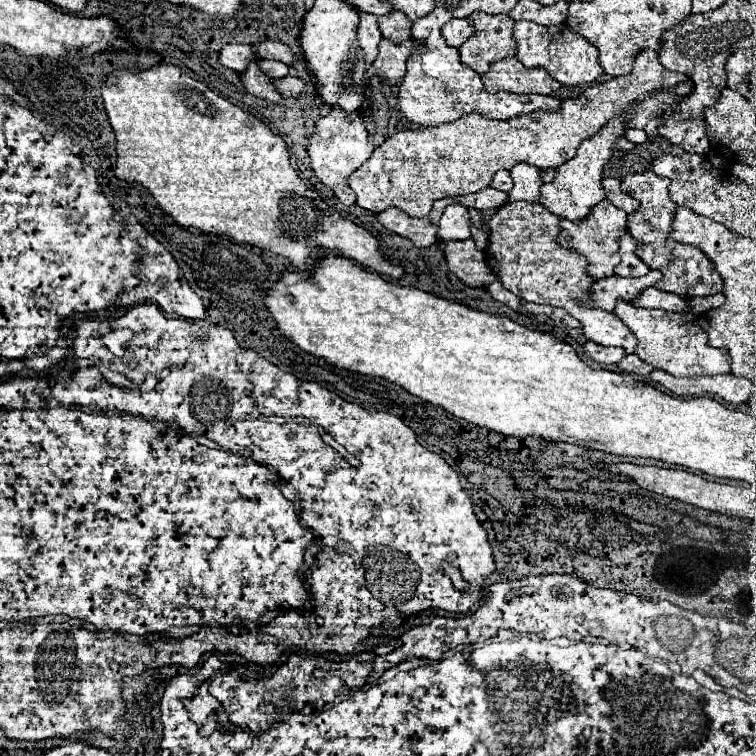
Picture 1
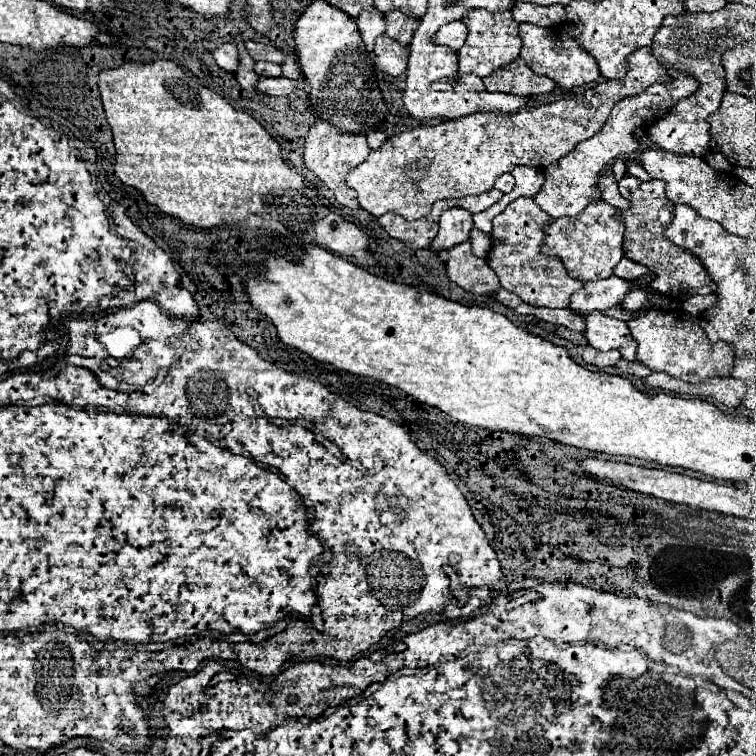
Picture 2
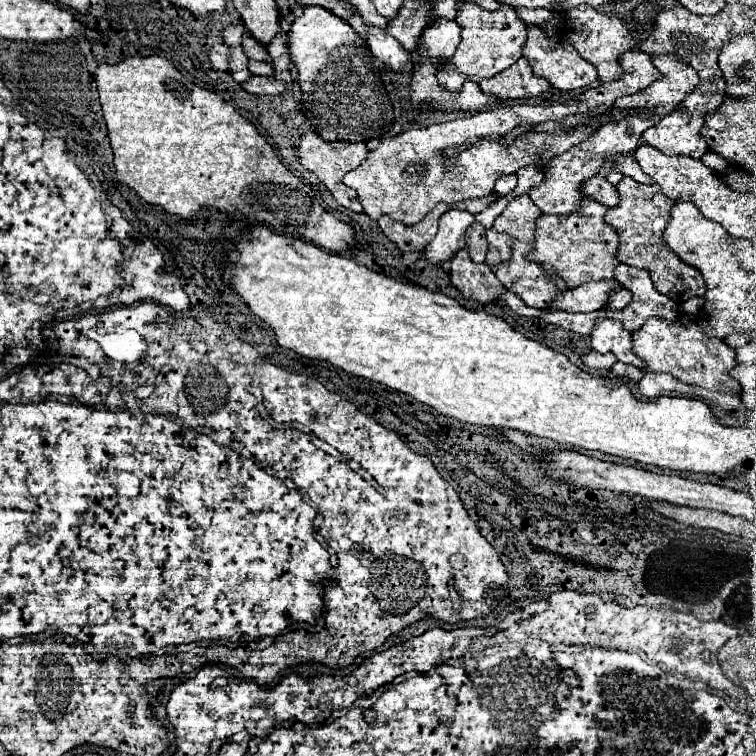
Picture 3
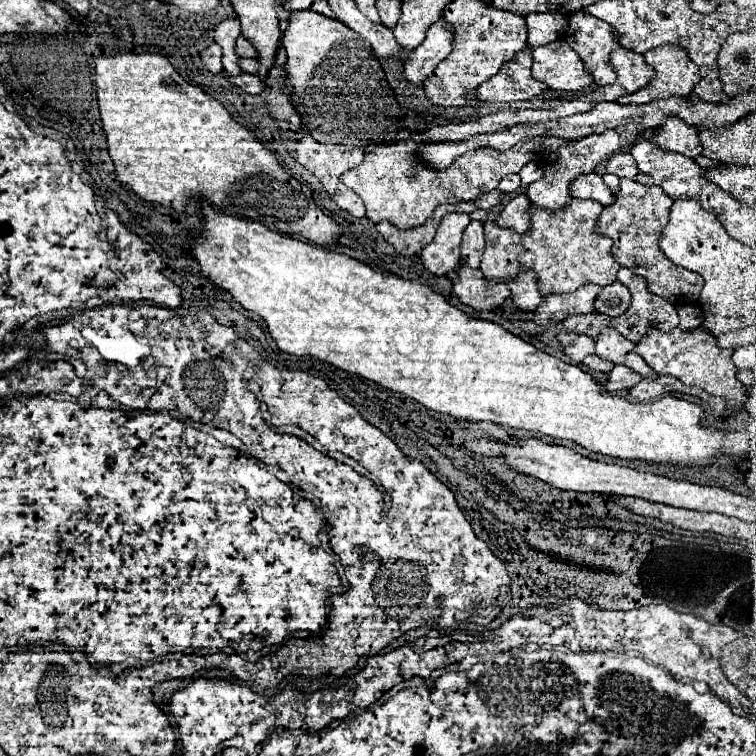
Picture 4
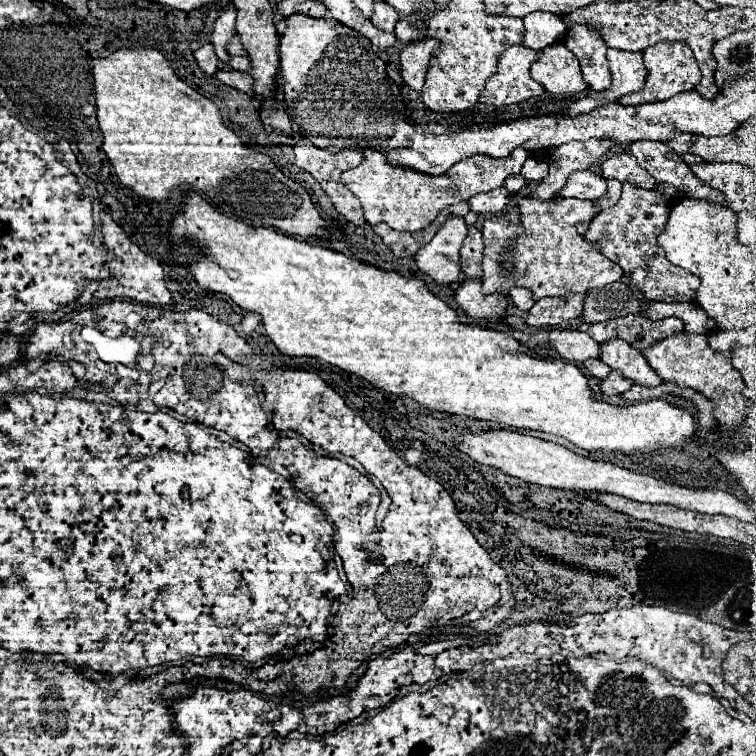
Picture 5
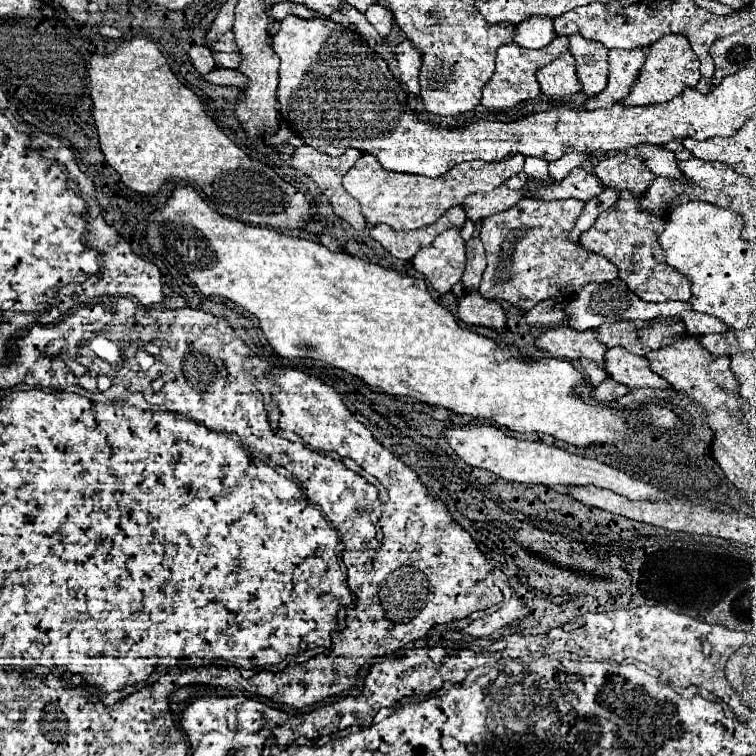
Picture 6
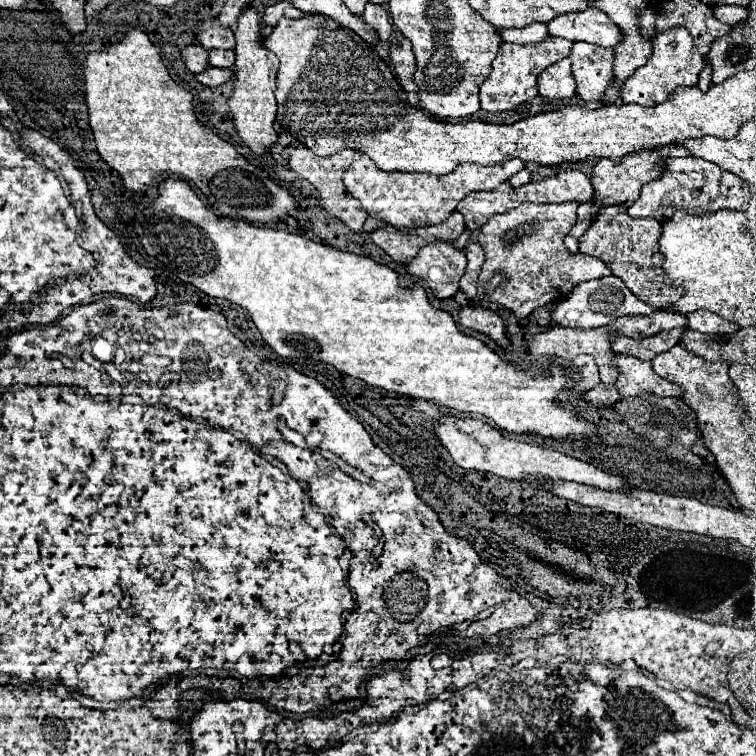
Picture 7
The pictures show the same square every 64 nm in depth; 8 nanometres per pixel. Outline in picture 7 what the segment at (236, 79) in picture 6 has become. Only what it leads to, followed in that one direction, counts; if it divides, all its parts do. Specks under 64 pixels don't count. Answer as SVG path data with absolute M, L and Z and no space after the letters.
M206 68L204 72L196 74L196 80L204 86L220 86L222 82L228 82L232 78L232 70L224 70L224 68Z

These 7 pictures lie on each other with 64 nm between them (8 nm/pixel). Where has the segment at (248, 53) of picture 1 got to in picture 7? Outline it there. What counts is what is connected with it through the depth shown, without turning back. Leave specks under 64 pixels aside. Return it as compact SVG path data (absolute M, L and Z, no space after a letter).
M198 44L186 46L186 48L180 52L180 56L182 56L186 68L188 68L190 72L194 72L194 74L198 74L198 72L202 72L202 70L208 68L208 52L206 52L204 48L200 48Z

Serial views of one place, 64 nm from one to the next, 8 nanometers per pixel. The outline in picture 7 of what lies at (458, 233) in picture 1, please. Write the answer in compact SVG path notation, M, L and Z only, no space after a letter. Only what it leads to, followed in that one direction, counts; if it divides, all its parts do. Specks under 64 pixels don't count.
M432 242L408 262L406 270L420 278L438 300L446 300L458 292L458 280L466 270L466 256L452 242Z

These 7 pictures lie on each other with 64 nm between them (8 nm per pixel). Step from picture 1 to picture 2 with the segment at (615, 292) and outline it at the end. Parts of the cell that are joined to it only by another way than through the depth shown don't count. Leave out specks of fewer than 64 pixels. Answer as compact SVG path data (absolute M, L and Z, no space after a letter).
M616 276L598 280L598 282L586 282L580 290L576 290L570 296L568 308L578 314L588 314L594 310L602 312L602 310L618 306L630 290L632 290L632 284Z

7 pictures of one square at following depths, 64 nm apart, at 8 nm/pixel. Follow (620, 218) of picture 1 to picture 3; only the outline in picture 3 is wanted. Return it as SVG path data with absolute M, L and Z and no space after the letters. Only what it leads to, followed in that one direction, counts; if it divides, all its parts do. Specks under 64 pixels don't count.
M584 198L584 204L574 214L568 216L550 216L540 214L536 226L536 242L528 254L528 260L538 262L544 268L544 274L558 276L572 290L590 280L610 280L614 278L614 268L620 264L616 258L618 234L604 222L608 206Z

